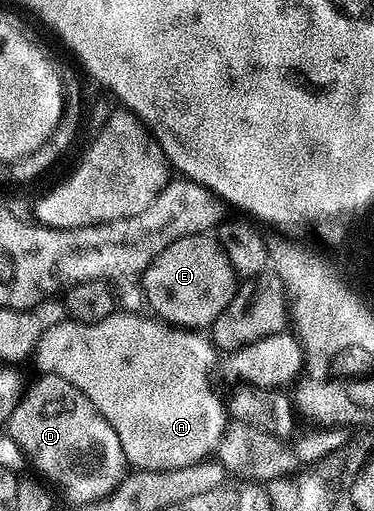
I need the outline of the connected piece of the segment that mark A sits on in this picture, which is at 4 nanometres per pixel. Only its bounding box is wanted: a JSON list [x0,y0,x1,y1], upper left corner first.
[35,310,227,471]

